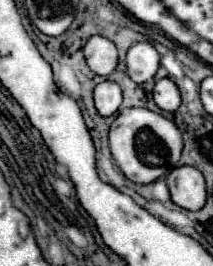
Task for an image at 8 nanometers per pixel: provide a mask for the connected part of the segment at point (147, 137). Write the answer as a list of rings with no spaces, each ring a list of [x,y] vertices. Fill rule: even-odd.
[[[126,109],[110,125],[110,151],[122,173],[134,183],[152,183],[178,165],[182,153],[182,135],[166,117],[150,109]]]

